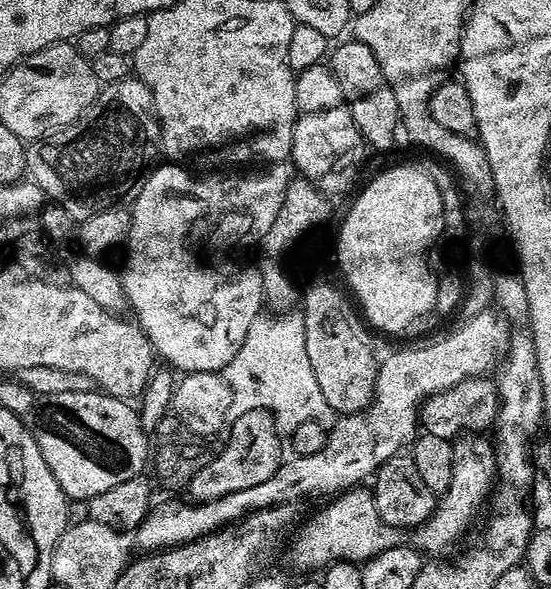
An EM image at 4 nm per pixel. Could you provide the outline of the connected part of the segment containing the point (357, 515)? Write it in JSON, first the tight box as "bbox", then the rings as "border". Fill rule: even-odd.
{"bbox":[289,487,399,568],"border":[[[368,487],[349,488],[330,499],[326,508],[321,508],[301,529],[296,529],[297,537],[289,548],[289,556],[297,568],[318,568],[338,561],[364,562],[399,542],[398,529],[387,526],[379,518],[379,510],[373,501],[373,493]]]}

